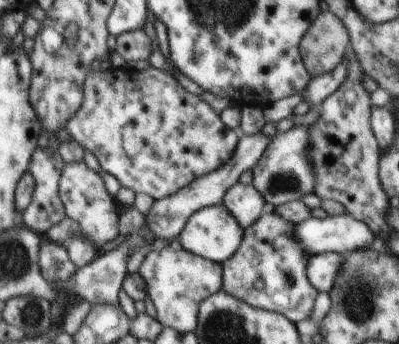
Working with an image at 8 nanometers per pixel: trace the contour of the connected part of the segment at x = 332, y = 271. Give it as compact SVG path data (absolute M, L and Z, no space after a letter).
M342 253L312 254L307 266L310 282L319 292L330 293L343 262L344 254Z

